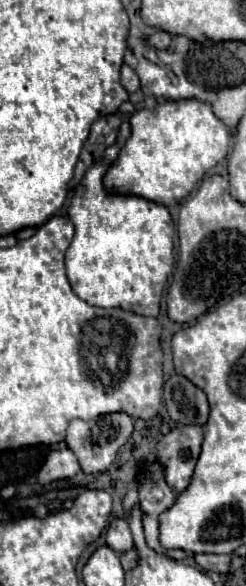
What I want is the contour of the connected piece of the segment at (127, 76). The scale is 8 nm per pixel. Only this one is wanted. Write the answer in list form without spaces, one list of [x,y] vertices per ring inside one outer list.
[[[122,66],[120,70],[120,80],[122,80],[122,86],[128,90],[128,92],[136,92],[140,88],[140,82],[138,82],[138,76],[136,72],[130,68],[130,66]]]

